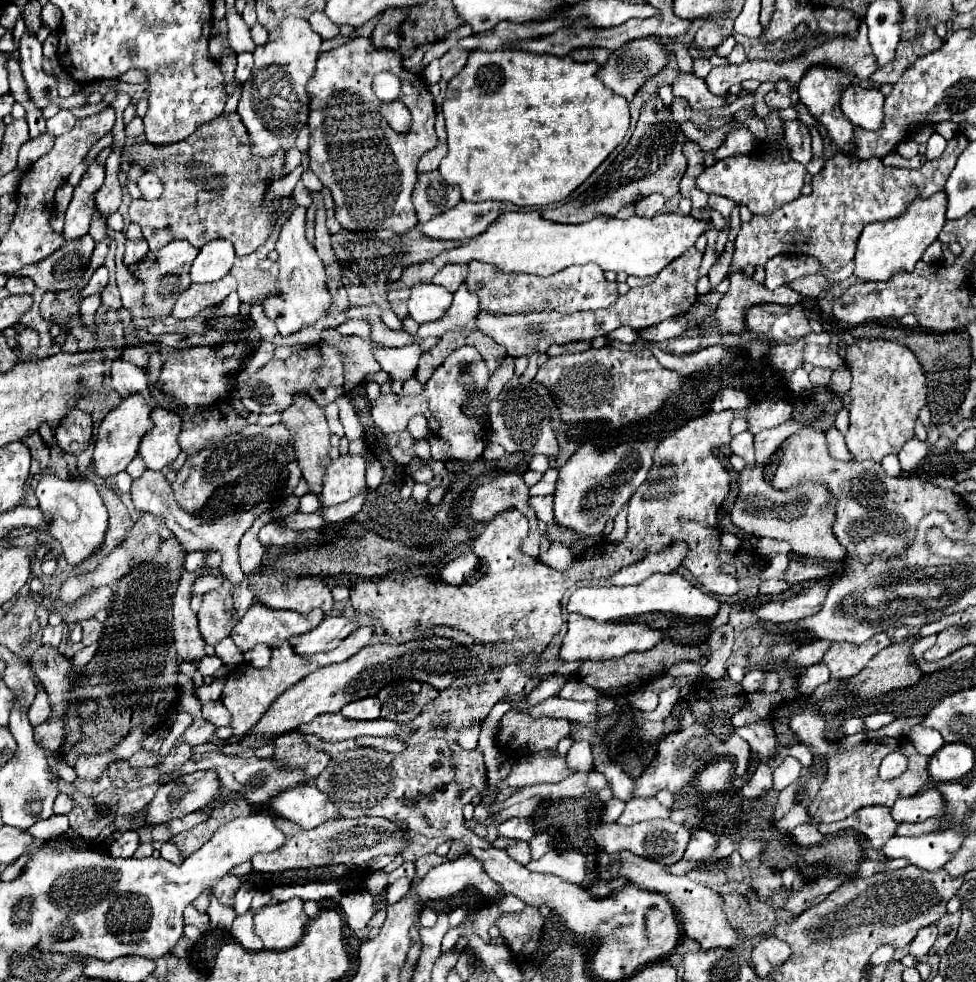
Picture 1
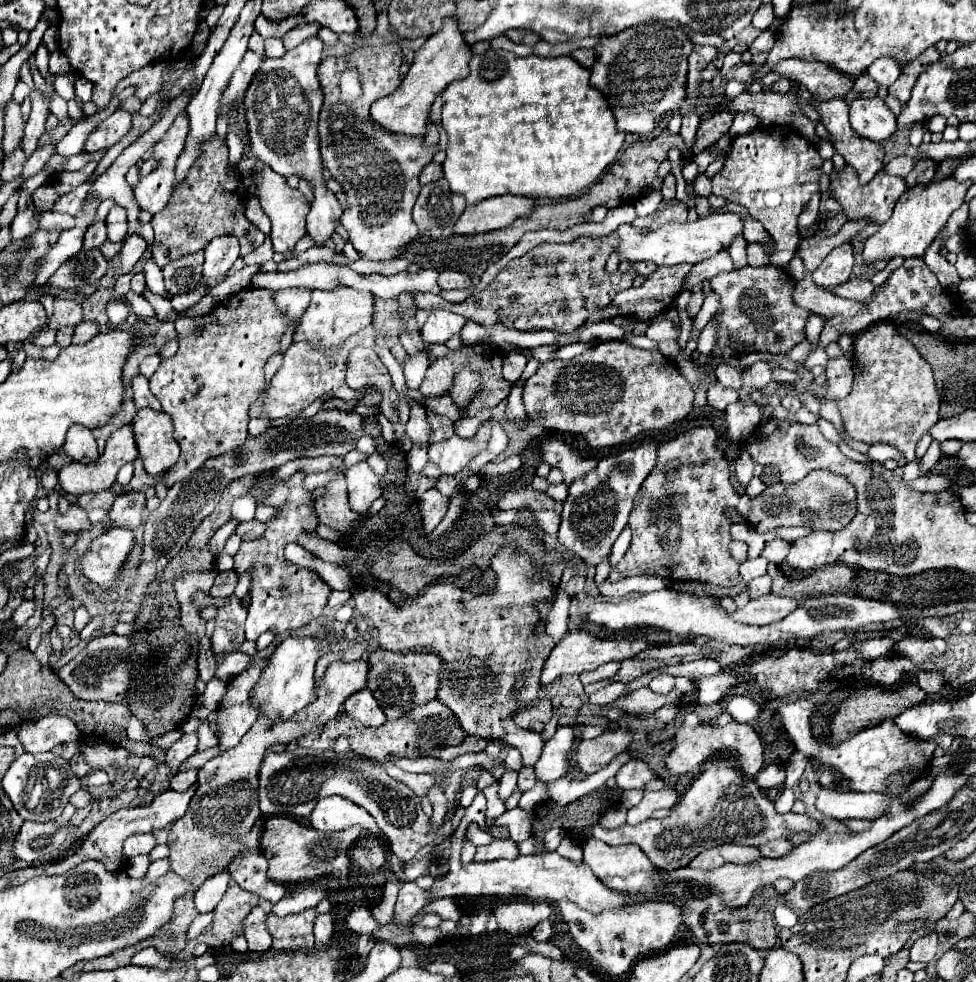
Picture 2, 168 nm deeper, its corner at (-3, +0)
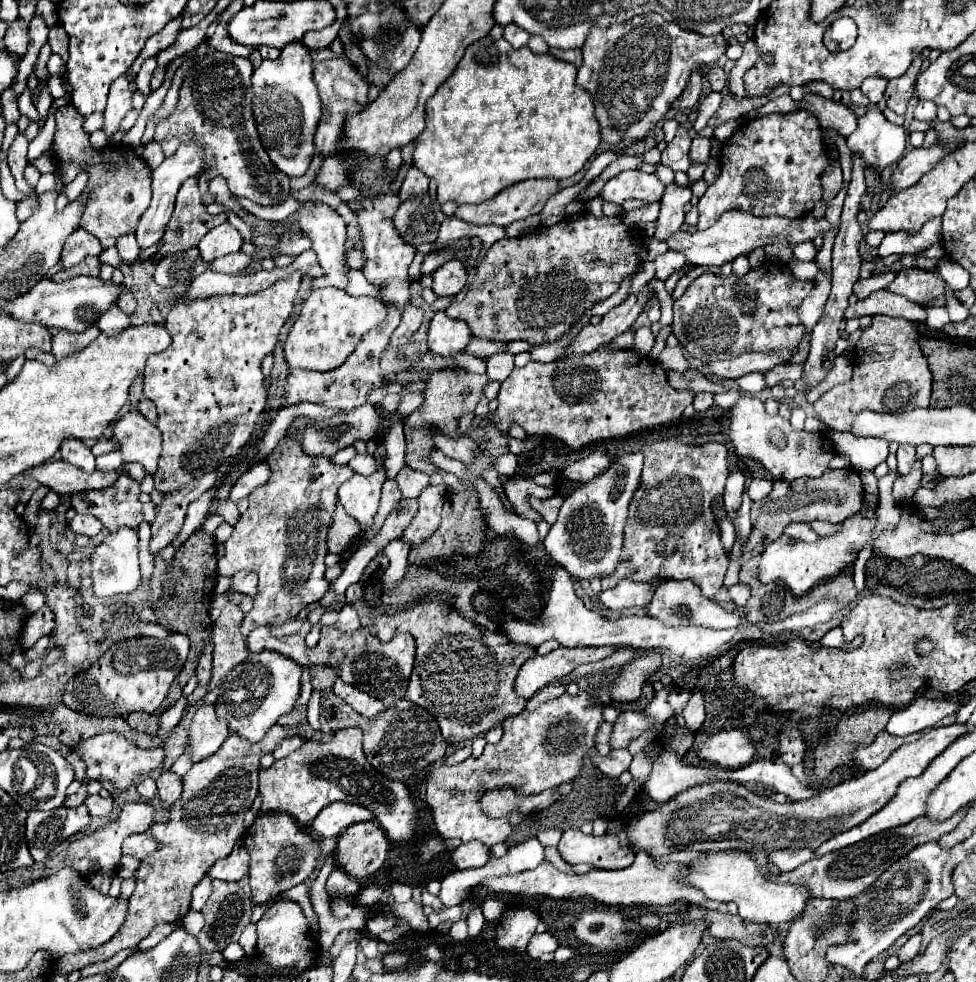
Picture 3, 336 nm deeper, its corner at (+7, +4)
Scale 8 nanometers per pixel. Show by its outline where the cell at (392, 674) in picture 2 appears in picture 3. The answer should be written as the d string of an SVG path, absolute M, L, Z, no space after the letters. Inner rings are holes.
M304 623L302 629L294 635L288 637L272 637L268 627L258 627L254 633L250 633L246 637L246 647L250 653L254 651L262 651L262 649L270 649L270 651L278 651L290 659L294 659L298 665L318 665L318 663L328 663L328 665L338 665L338 675L358 687L360 691L384 701L384 707L394 707L398 701L404 699L404 693L408 689L410 683L410 675L412 675L412 667L414 667L414 657L416 657L416 641L414 637L400 633L396 637L392 637L388 643L382 643L370 629L356 629L352 633L340 633L334 625L330 627L322 627L320 631L320 641L316 647L308 649L304 643L304 637L308 635L310 625Z

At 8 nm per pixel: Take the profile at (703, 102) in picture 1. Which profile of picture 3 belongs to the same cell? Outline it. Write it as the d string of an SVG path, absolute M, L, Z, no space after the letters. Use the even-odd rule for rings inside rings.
M806 95L798 101L800 111L808 111L818 119L818 125L822 129L834 129L840 135L848 137L856 127L856 115L846 107L832 99L824 99L818 95Z

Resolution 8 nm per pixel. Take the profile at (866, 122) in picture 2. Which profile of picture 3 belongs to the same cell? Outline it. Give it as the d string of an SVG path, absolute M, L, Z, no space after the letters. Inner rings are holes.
M868 107L864 115L858 117L858 127L854 131L854 135L850 135L848 139L848 147L852 153L860 153L866 161L866 167L874 167L878 171L882 171L886 165L896 163L906 149L906 131L904 127L898 127L890 121L886 121L882 117L882 111L878 107Z

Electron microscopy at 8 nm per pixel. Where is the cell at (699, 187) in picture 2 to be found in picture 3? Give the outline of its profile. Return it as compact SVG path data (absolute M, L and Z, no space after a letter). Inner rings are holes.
M696 137L692 141L692 149L690 149L692 165L706 163L708 159L710 159L710 139L708 137Z

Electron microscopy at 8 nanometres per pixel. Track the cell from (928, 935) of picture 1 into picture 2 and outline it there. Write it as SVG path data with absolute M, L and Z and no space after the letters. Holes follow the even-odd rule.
M934 931L920 935L910 947L910 959L922 963L932 961L932 957L936 955L936 943L938 943L938 935Z

